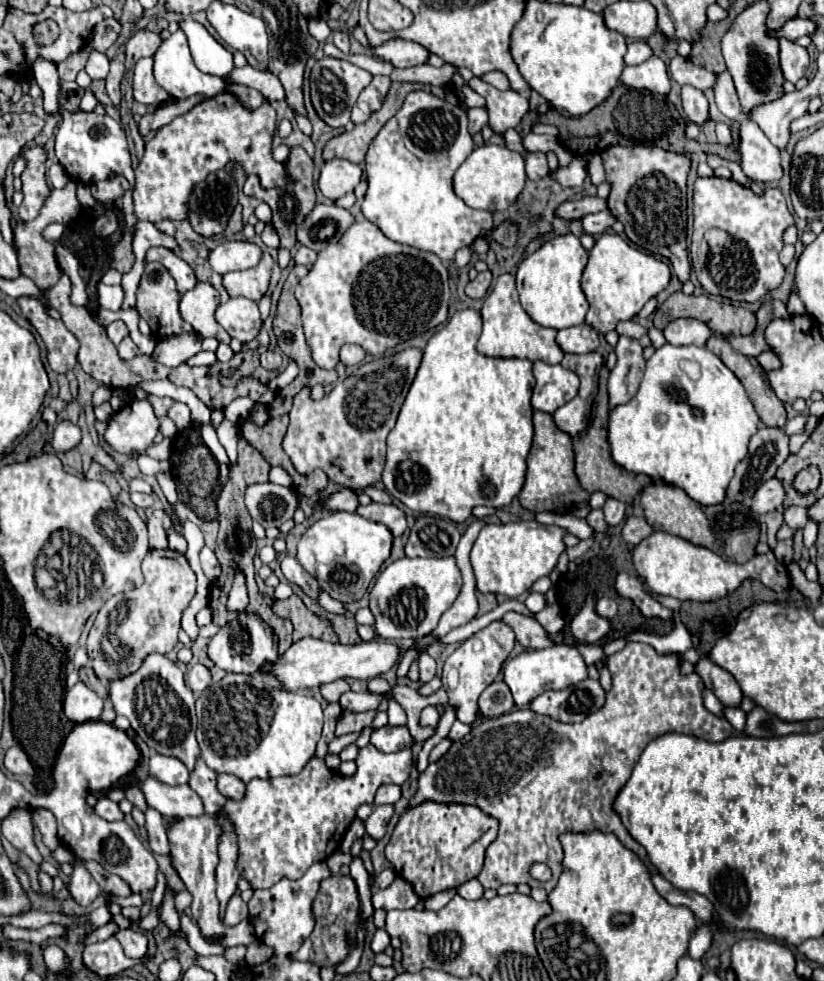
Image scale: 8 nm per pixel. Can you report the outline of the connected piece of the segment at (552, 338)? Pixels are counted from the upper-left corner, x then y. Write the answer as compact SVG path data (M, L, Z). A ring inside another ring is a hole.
M512 274L498 276L496 286L490 292L490 296L484 300L480 314L484 320L482 336L478 340L478 352L480 354L490 356L490 358L528 358L530 362L542 360L548 364L560 364L564 352L556 344L556 330L536 324L528 316L528 312L520 306L516 280Z

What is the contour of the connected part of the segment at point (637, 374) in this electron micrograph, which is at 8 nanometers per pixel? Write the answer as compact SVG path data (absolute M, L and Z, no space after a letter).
M620 336L616 344L616 368L610 372L608 378L608 392L610 392L610 406L618 406L620 402L628 402L640 384L644 374L644 356L642 346L638 340L628 336Z

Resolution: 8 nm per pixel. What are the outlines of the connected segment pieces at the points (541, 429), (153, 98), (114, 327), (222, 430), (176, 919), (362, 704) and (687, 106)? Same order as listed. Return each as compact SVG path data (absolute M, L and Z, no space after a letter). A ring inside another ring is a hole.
M534 412L534 444L528 454L528 472L526 482L520 492L520 504L538 514L544 510L556 512L556 514L568 514L572 512L580 502L588 502L590 494L580 486L576 472L574 472L574 448L572 440L566 432L562 432L550 414L546 412Z
M142 58L134 68L134 98L146 106L156 106L168 98L168 92L152 76L152 58Z
M112 322L106 330L108 330L108 336L110 336L110 340L112 340L114 344L118 344L122 338L128 336L128 328L126 328L124 322Z
M222 420L214 430L216 430L218 438L220 438L220 444L226 448L230 462L236 462L236 454L234 454L236 452L236 438L240 434L240 430L236 428L236 424L232 424L228 420Z
M174 892L164 896L164 902L162 902L162 920L168 924L168 928L172 932L180 930L180 914L174 910Z
M344 692L340 698L340 706L342 710L348 712L366 712L366 710L376 710L380 700L384 696L380 694L358 694L358 692Z
M682 86L682 106L690 122L702 126L708 120L708 100L700 90L692 86Z

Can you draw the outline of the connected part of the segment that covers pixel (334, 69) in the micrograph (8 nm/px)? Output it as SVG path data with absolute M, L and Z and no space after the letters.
M324 56L314 64L310 72L310 98L316 114L332 128L346 126L350 122L350 110L354 102L370 82L372 82L372 74L368 70L358 68L348 60L336 60L336 58Z

